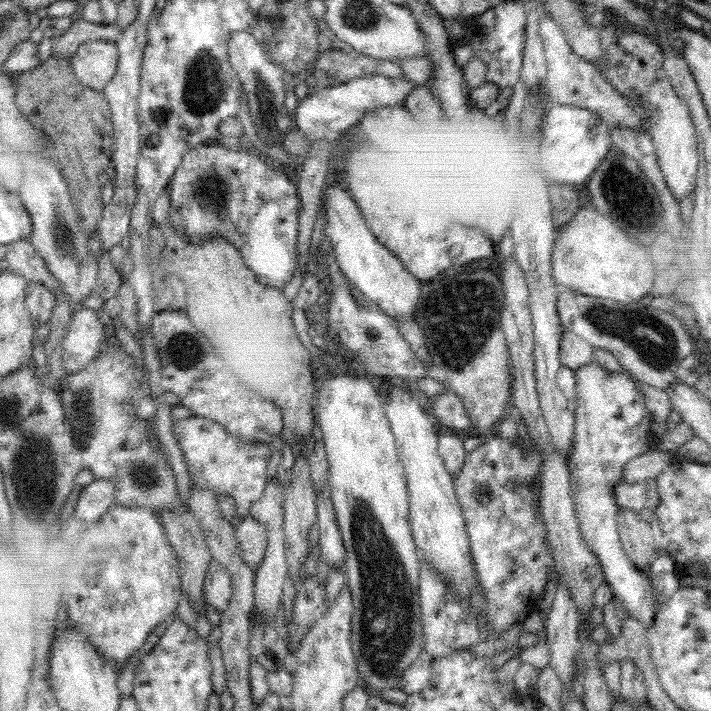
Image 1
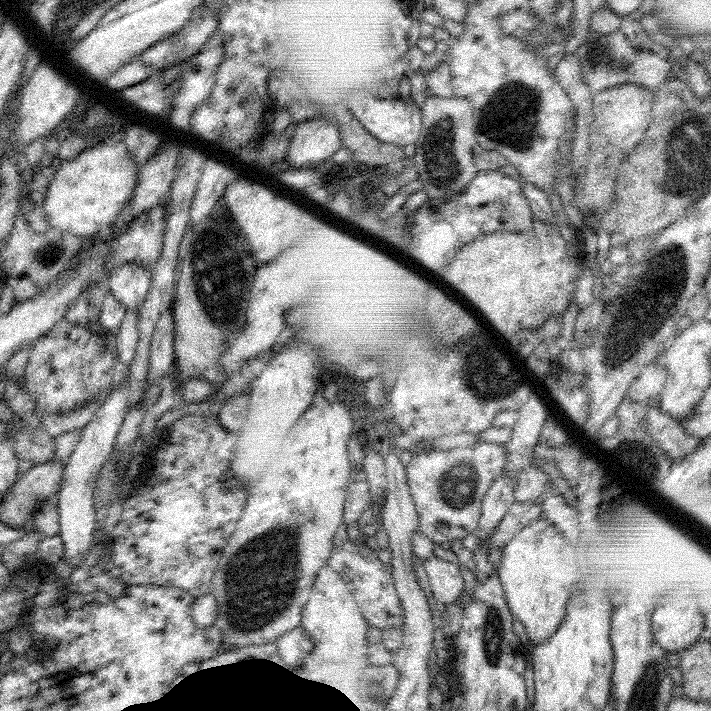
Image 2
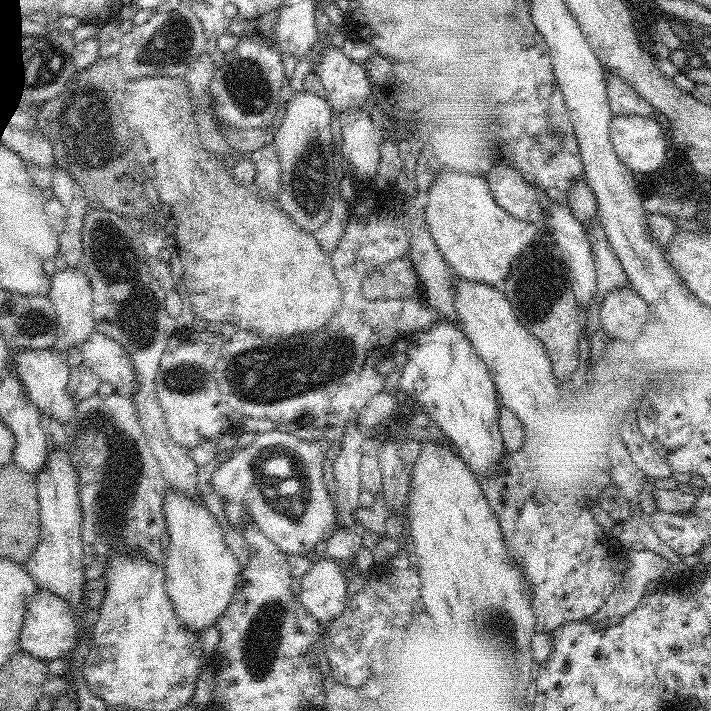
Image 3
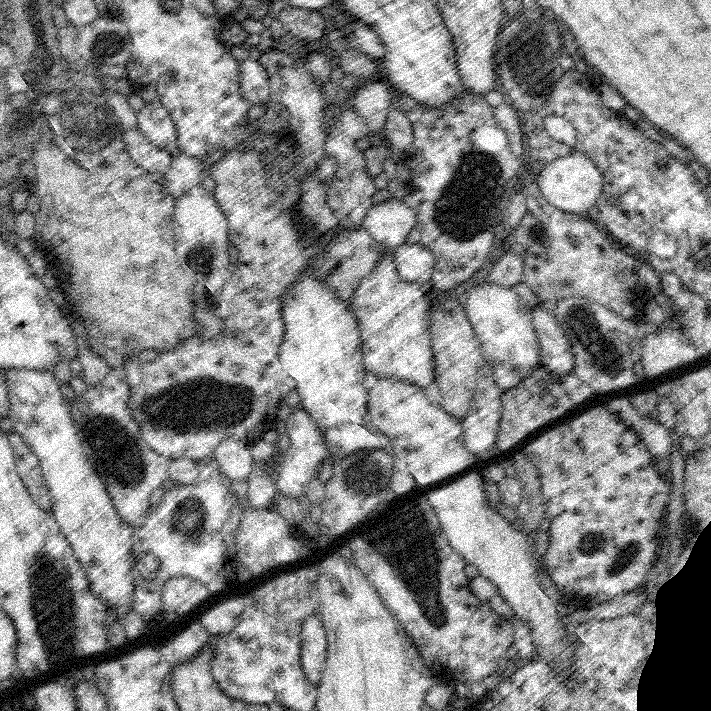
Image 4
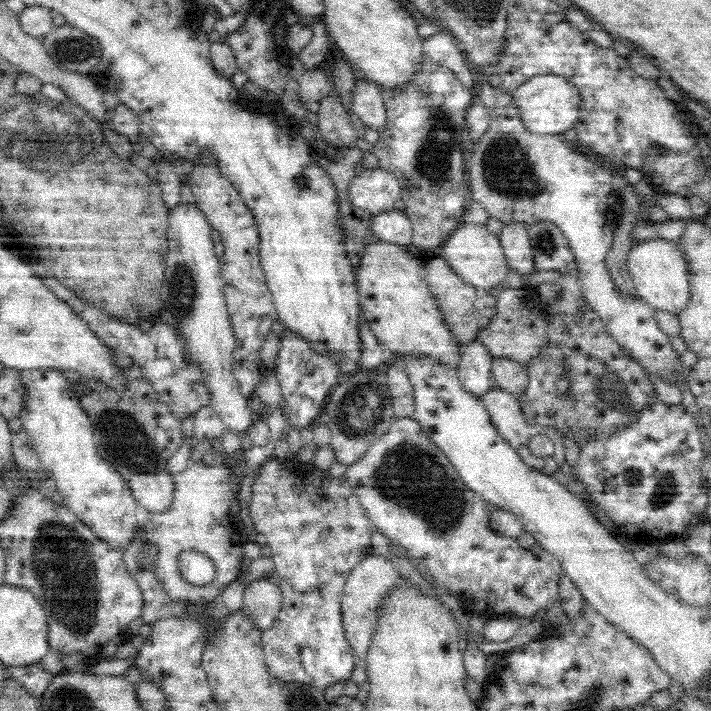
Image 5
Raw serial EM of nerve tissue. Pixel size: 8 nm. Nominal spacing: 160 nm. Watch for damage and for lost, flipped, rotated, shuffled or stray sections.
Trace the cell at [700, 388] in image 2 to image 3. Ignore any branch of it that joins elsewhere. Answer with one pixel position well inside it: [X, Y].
[73, 297]

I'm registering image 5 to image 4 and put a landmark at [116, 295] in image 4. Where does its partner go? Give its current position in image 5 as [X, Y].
[105, 276]

